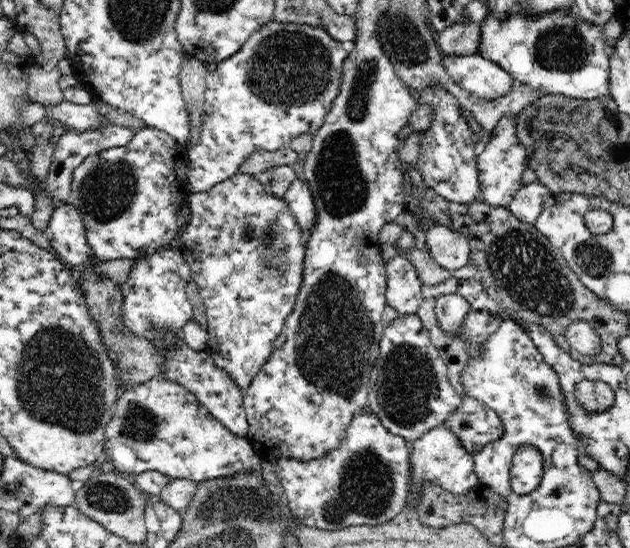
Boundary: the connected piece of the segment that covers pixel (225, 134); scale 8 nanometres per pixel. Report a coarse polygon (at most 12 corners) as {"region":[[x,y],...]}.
{"region":[[271,21],[206,73],[187,192],[316,132],[348,52]]}

